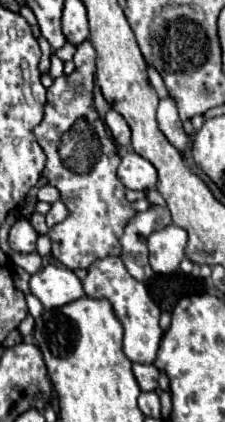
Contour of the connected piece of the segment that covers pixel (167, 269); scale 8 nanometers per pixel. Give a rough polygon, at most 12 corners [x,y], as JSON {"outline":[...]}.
{"outline":[[174,224],[148,236],[150,266],[174,274],[186,232]]}

